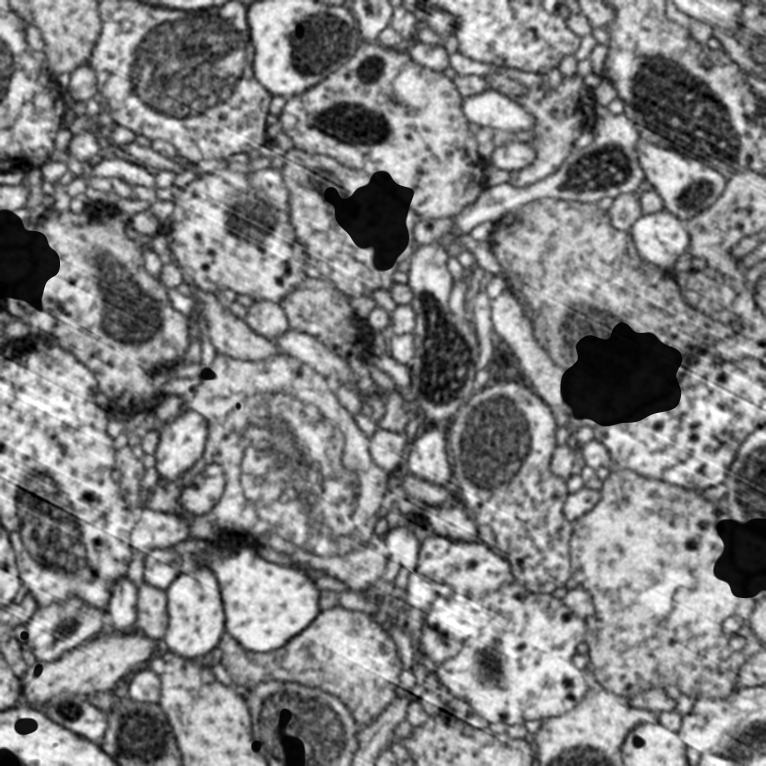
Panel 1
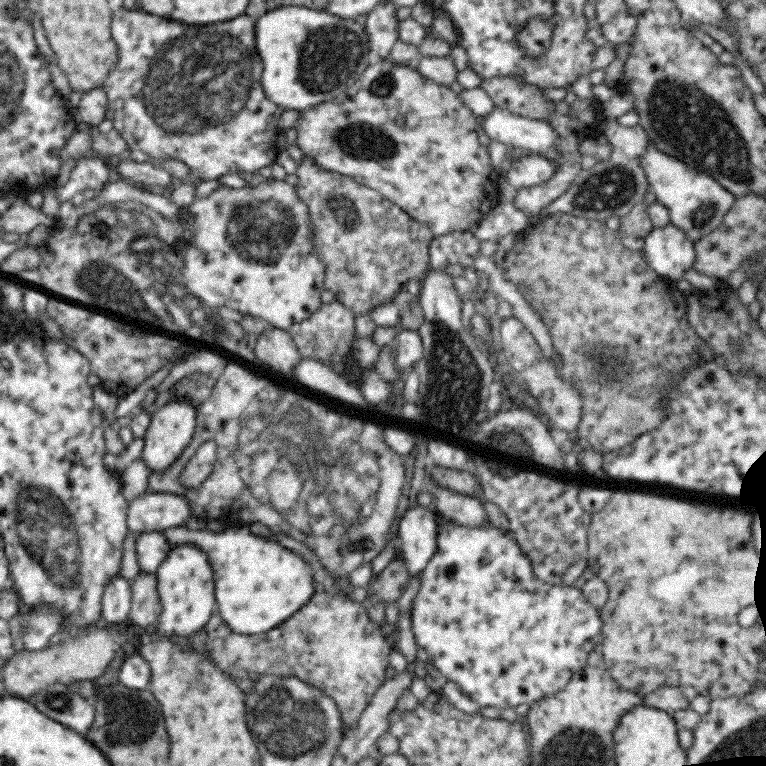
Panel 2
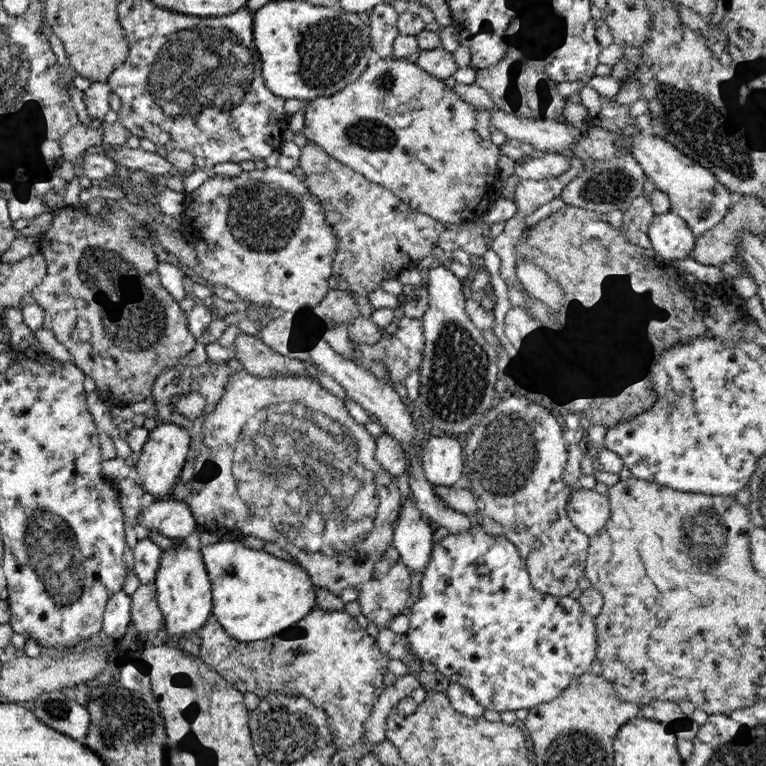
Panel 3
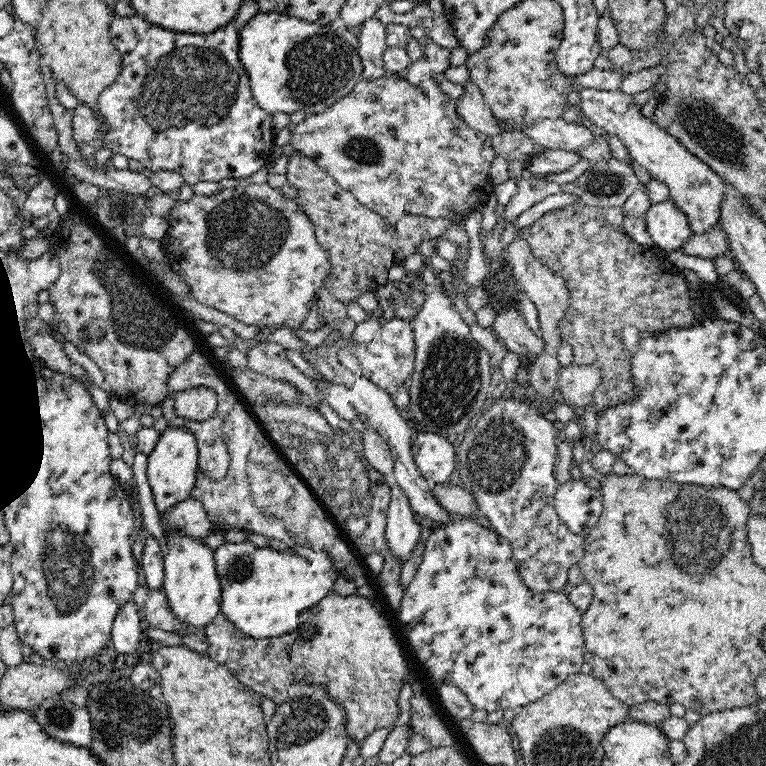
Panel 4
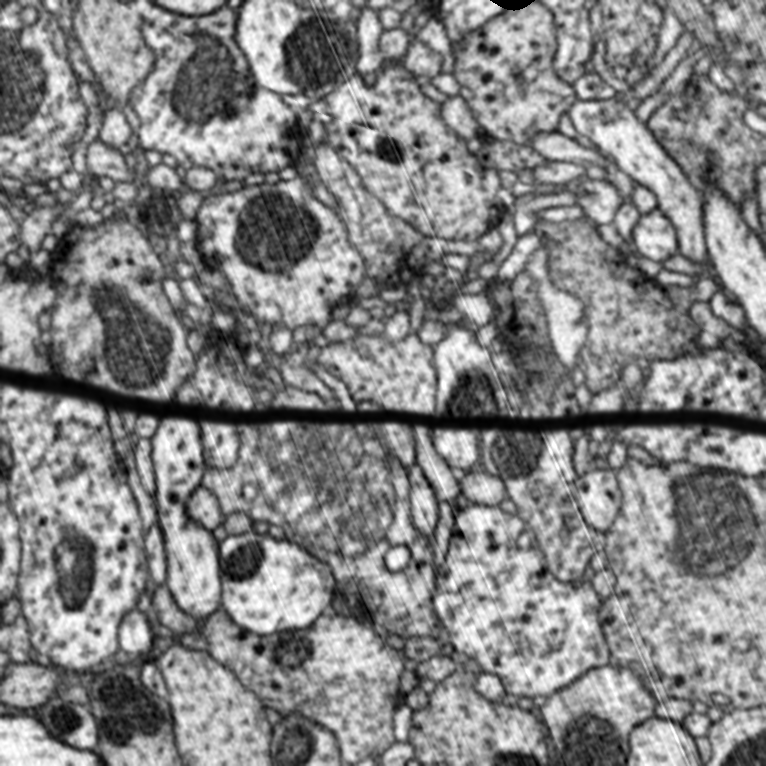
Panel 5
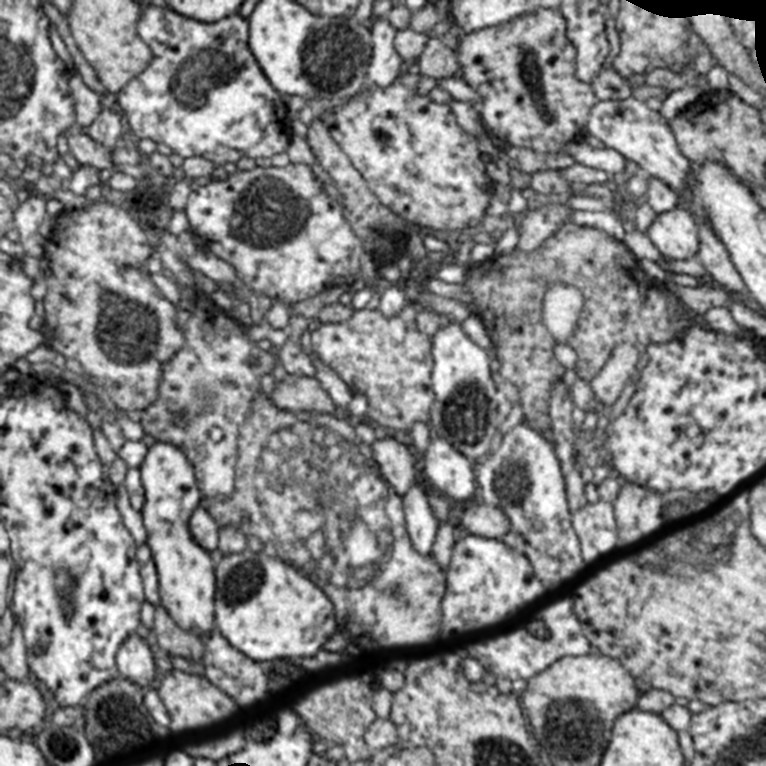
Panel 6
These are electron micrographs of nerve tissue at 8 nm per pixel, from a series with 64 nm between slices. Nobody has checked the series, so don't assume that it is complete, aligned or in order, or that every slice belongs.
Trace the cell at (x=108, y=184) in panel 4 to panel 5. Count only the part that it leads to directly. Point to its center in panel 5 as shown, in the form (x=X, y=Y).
(x=101, y=161)

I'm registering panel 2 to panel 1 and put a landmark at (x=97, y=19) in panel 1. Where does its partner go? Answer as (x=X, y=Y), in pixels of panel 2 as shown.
(x=107, y=36)

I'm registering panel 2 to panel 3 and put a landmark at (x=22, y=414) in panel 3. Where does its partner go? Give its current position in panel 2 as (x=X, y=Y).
(x=24, y=405)

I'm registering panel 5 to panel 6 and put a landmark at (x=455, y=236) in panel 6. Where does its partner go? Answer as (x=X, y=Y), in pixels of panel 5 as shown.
(x=464, y=250)

